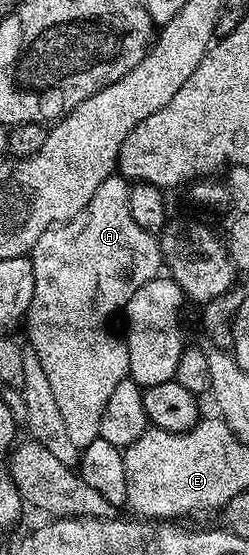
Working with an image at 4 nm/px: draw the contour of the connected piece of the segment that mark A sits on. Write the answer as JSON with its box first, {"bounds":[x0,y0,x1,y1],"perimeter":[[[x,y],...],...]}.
{"bounds":[27,174,163,449],"perimeter":[[[120,174],[110,175],[74,219],[49,227],[31,252],[35,293],[27,316],[27,343],[35,349],[43,365],[43,373],[47,373],[47,381],[55,392],[59,414],[63,416],[71,441],[82,449],[91,445],[91,441],[101,438],[101,421],[103,409],[107,407],[107,397],[111,397],[115,385],[129,375],[129,354],[125,344],[105,326],[116,311],[118,314],[127,301],[131,301],[140,287],[158,278],[163,267],[158,236],[154,232],[139,229],[131,218],[129,189],[130,184]]]}

